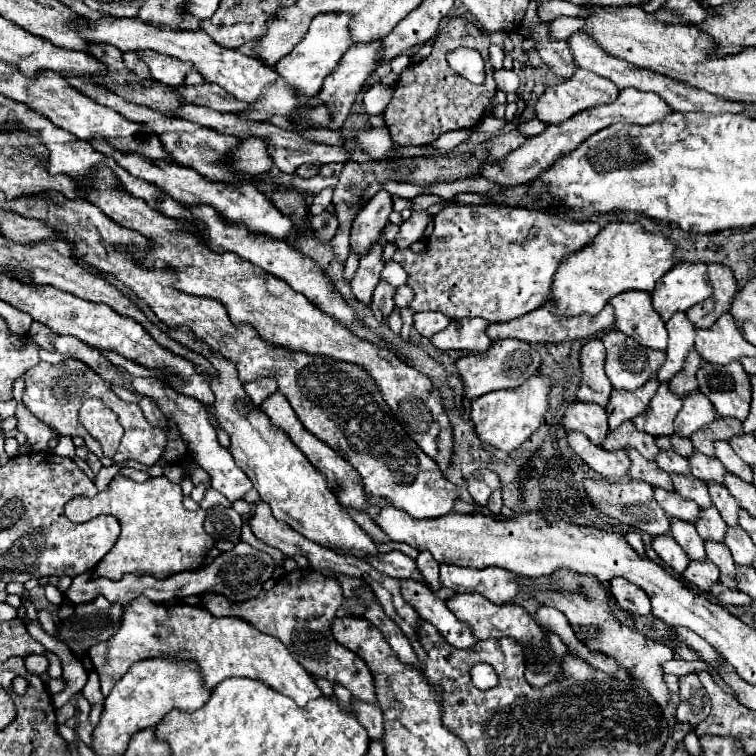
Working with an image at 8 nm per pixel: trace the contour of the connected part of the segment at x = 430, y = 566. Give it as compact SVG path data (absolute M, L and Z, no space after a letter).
M420 552L418 558L416 558L416 564L418 564L418 570L424 574L424 582L432 588L432 590L438 590L440 588L440 582L438 582L438 562L432 558L430 552Z

